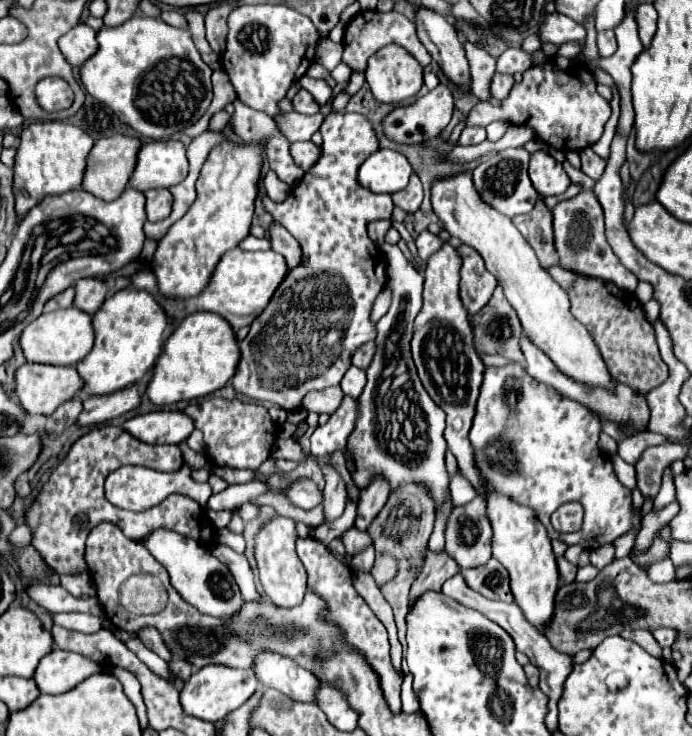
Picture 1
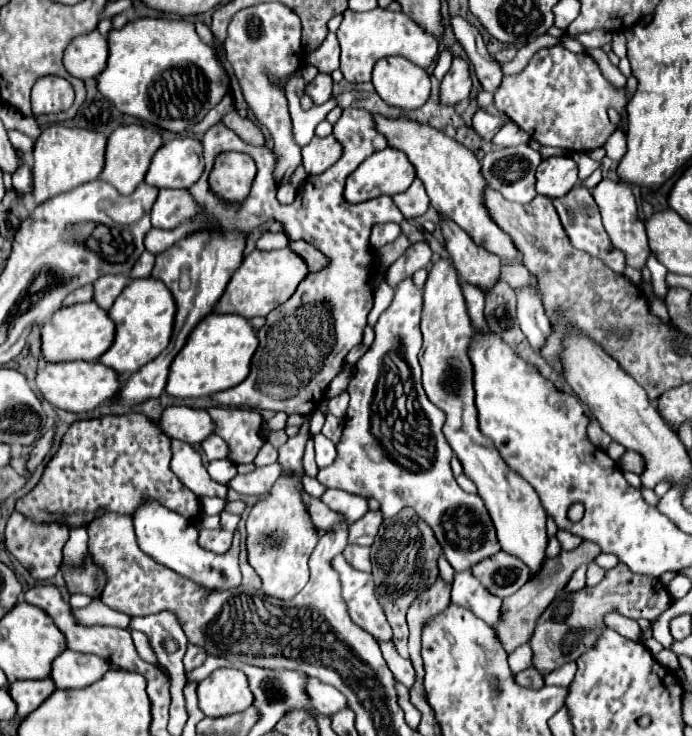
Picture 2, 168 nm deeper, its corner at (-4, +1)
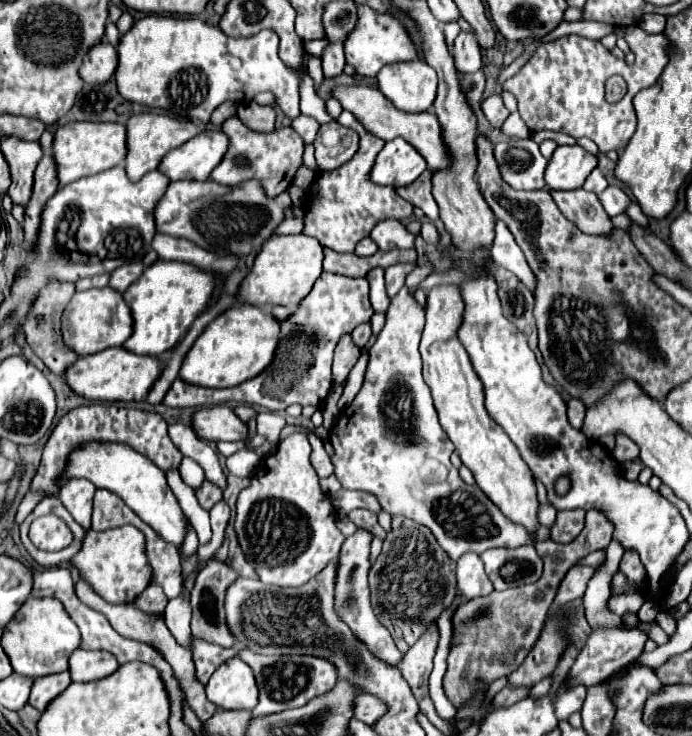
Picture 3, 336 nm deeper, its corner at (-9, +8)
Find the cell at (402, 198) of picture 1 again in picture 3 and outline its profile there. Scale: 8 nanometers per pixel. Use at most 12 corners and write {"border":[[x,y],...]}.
{"border":[[423,171],[413,183],[395,189],[429,219],[439,217],[431,195],[431,173]]}

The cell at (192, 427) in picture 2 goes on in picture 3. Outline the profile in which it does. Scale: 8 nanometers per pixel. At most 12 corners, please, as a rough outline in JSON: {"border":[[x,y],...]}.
{"border":[[229,405],[203,407],[193,429],[205,441],[243,441]]}

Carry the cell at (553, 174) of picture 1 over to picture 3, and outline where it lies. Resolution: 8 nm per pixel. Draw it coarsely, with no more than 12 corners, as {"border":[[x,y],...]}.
{"border":[[557,147],[545,167],[549,191],[579,189],[597,157]]}

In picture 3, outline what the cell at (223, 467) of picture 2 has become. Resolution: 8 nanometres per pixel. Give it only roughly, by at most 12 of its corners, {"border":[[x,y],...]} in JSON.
{"border":[[241,449],[227,457],[231,475],[251,477],[257,471],[255,451]]}

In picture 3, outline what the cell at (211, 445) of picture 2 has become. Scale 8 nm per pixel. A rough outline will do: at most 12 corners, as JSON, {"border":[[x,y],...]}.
{"border":[[219,441],[217,451],[229,457],[243,449],[243,441]]}

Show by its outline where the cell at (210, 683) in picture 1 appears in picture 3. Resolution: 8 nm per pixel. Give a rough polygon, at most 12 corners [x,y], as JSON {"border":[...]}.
{"border":[[233,657],[211,675],[207,699],[223,709],[253,709],[251,669]]}

